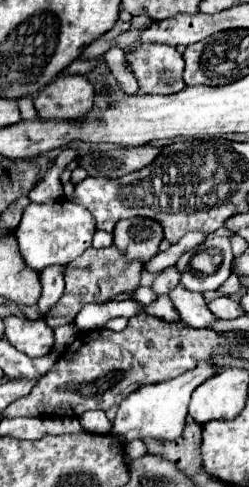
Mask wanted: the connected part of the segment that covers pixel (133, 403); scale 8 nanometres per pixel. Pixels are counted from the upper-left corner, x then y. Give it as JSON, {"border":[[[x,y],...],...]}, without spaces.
{"border":[[[198,361],[194,369],[184,371],[182,375],[178,375],[174,379],[152,383],[152,385],[140,387],[138,391],[132,391],[132,395],[126,401],[122,401],[118,407],[112,433],[116,433],[124,443],[128,443],[132,439],[146,439],[146,437],[154,437],[160,441],[178,439],[184,431],[192,391],[198,385],[202,385],[206,379],[210,379],[216,371],[218,371],[218,367],[214,361]]]}

